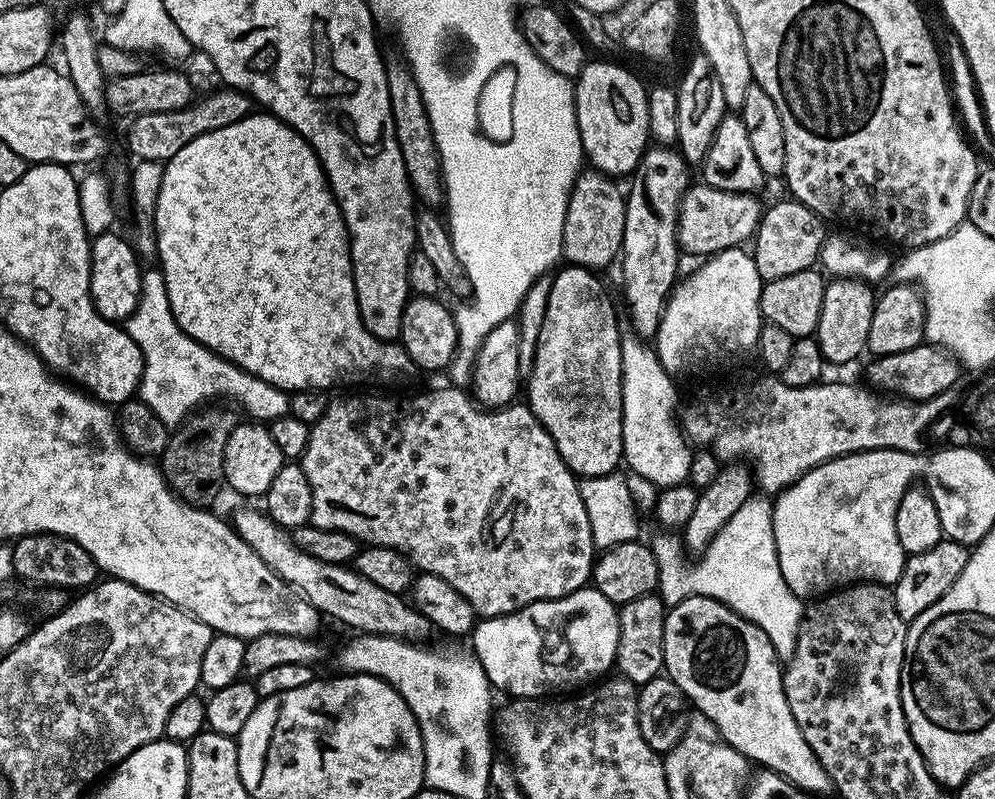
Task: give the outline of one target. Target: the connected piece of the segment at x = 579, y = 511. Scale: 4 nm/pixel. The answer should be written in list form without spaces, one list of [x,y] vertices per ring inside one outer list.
[[[451,387],[436,388],[433,392],[416,392],[413,396],[344,396],[341,400],[333,399],[329,403],[328,411],[323,412],[316,419],[315,424],[309,427],[308,445],[304,450],[304,455],[299,457],[298,460],[298,463],[304,467],[306,478],[310,478],[310,490],[312,491],[311,523],[318,528],[325,528],[326,530],[342,530],[346,534],[355,536],[357,541],[363,542],[368,546],[381,544],[384,548],[396,548],[399,552],[404,553],[421,573],[429,572],[446,582],[450,582],[450,586],[454,586],[454,590],[458,590],[458,594],[462,594],[462,598],[466,598],[466,602],[470,602],[470,606],[475,610],[477,617],[480,618],[509,616],[511,612],[517,612],[520,608],[530,606],[539,600],[560,600],[564,596],[570,595],[571,592],[577,592],[578,589],[585,587],[591,581],[594,563],[594,545],[592,543],[590,519],[587,518],[586,506],[583,505],[578,477],[575,472],[572,472],[566,466],[566,462],[558,454],[558,446],[554,442],[554,438],[550,438],[550,434],[544,429],[544,425],[541,424],[539,418],[532,413],[527,403],[513,402],[505,404],[503,408],[489,410],[477,403],[463,387]]]

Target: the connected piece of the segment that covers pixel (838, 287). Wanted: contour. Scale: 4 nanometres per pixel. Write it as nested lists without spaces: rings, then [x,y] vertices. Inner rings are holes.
[[[832,278],[824,285],[822,298],[822,314],[818,318],[818,326],[814,333],[818,346],[822,350],[825,361],[832,364],[848,364],[860,355],[865,355],[870,334],[870,318],[874,318],[874,306],[877,293],[872,292],[873,285],[859,278]]]

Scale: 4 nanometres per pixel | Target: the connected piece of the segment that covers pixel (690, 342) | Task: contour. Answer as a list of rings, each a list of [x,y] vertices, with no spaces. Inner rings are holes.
[[[740,246],[727,248],[712,253],[701,264],[704,265],[694,269],[685,280],[683,277],[668,293],[668,301],[664,304],[664,313],[660,316],[660,325],[654,337],[656,357],[673,378],[688,376],[691,372],[704,372],[707,368],[716,368],[719,364],[726,363],[727,360],[736,360],[739,356],[746,355],[748,351],[751,353],[758,342],[762,323],[760,314],[762,281],[751,251]]]

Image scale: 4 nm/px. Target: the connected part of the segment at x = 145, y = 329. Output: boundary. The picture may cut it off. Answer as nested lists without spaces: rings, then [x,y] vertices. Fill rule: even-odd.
[[[145,269],[141,273],[139,304],[128,317],[124,328],[142,350],[144,373],[138,389],[139,399],[167,426],[181,424],[189,412],[217,398],[237,400],[232,402],[241,409],[244,407],[256,422],[271,422],[289,415],[289,393],[283,388],[275,388],[270,382],[224,360],[217,352],[190,338],[178,326],[170,310],[165,276],[160,269]]]

